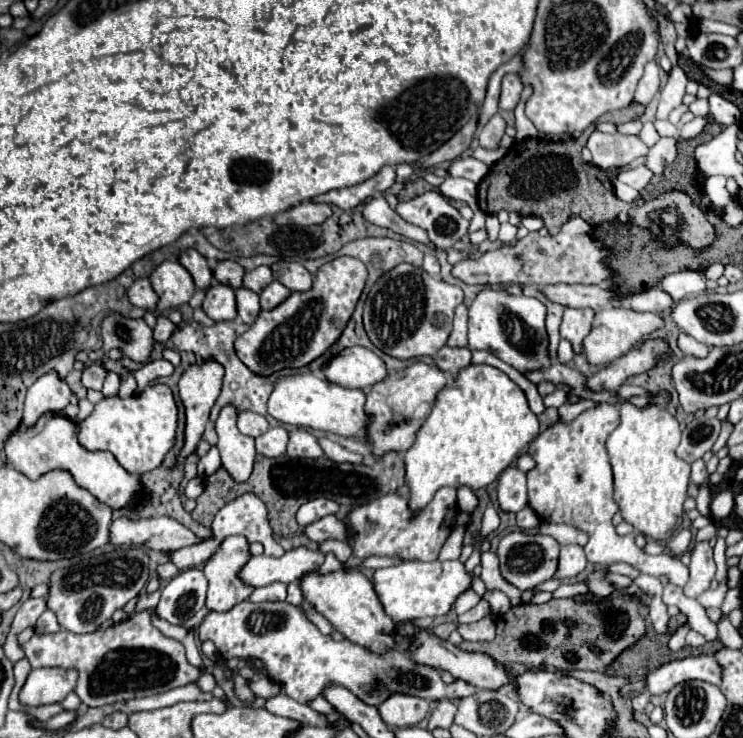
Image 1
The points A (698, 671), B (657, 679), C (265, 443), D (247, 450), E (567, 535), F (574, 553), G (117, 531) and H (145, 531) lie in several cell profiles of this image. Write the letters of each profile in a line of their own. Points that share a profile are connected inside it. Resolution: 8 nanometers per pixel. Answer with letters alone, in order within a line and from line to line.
A B
C
D
E
F
G H

